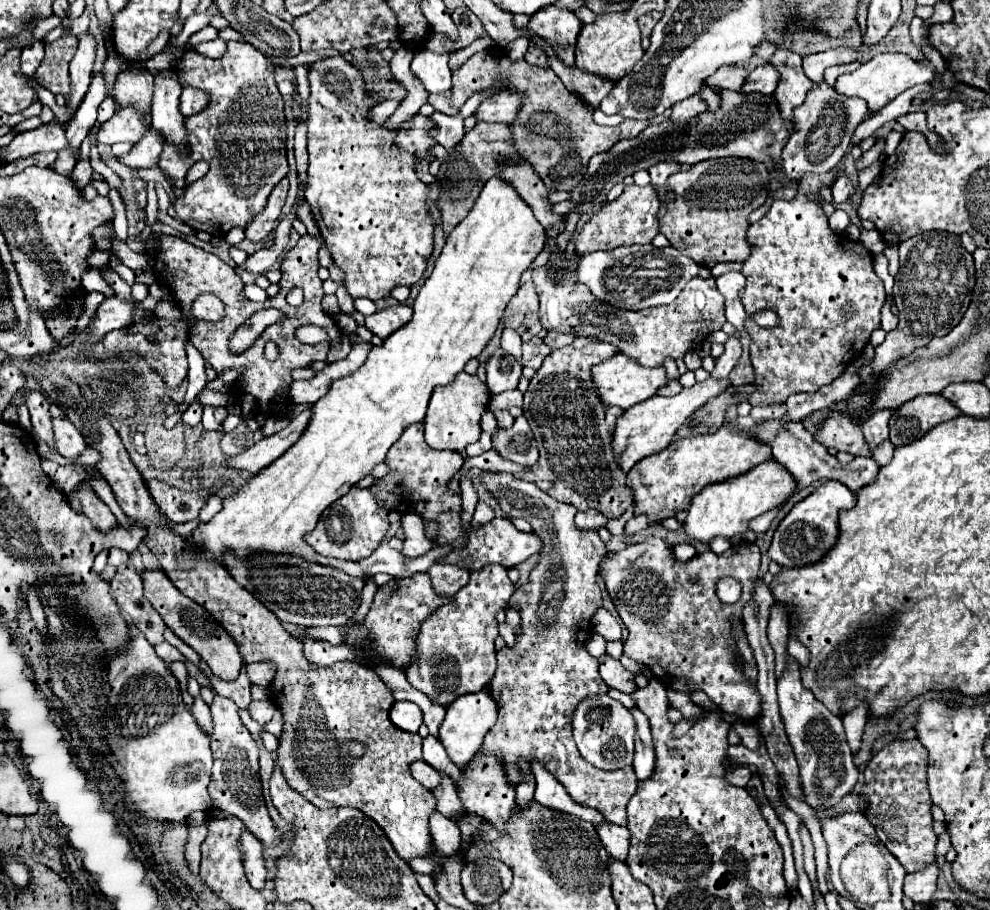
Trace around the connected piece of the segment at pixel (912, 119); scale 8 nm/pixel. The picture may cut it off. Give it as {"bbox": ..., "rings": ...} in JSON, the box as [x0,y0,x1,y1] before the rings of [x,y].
{"bbox":[897,111,927,133],"rings":[[[911,111],[907,115],[901,115],[897,119],[899,125],[905,127],[905,131],[919,131],[919,133],[927,133],[927,125],[925,125],[925,113],[923,111]]]}

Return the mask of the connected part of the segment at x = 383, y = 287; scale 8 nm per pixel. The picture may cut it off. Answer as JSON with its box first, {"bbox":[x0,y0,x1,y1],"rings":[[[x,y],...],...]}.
{"bbox":[305,57,439,299],"rings":[[[327,57],[327,59],[321,59],[313,65],[311,73],[309,73],[309,83],[311,83],[311,97],[309,97],[308,105],[308,132],[307,132],[307,151],[309,156],[308,171],[307,171],[307,191],[305,191],[305,201],[311,205],[311,213],[313,213],[313,219],[325,239],[325,245],[327,249],[331,251],[333,255],[333,261],[337,267],[341,267],[341,271],[345,273],[345,285],[347,285],[347,291],[351,293],[351,297],[367,297],[367,299],[381,299],[381,297],[389,297],[391,291],[399,285],[415,285],[425,267],[427,267],[427,259],[433,251],[433,229],[435,229],[435,221],[433,217],[429,215],[429,207],[427,207],[427,195],[431,191],[431,185],[429,183],[423,183],[417,173],[415,173],[415,165],[419,159],[429,159],[431,161],[431,149],[435,145],[439,145],[433,137],[431,137],[431,131],[435,127],[433,119],[431,117],[425,117],[425,115],[413,115],[409,117],[405,123],[401,123],[397,129],[389,129],[385,125],[381,127],[371,127],[369,125],[369,111],[379,103],[379,93],[371,95],[365,87],[365,81],[361,77],[361,71],[351,65],[349,61],[345,61],[343,57]]]}

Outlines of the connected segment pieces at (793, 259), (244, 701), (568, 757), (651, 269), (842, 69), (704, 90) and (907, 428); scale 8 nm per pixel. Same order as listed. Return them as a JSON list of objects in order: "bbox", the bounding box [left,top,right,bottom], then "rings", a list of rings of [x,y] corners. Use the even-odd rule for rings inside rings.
[{"bbox":[741,165,885,405],"rings":[[[839,165],[829,173],[805,173],[799,181],[789,181],[787,177],[771,179],[769,191],[779,191],[787,185],[797,185],[797,193],[791,201],[773,199],[767,215],[757,223],[749,225],[749,243],[753,243],[749,259],[743,263],[741,273],[747,277],[743,307],[751,315],[759,309],[771,309],[779,315],[779,325],[775,329],[763,329],[753,321],[745,321],[745,329],[751,335],[751,365],[755,369],[757,389],[751,395],[751,405],[775,405],[783,403],[793,393],[809,393],[837,379],[845,367],[859,359],[873,329],[881,327],[881,307],[885,303],[883,281],[873,271],[871,253],[859,243],[851,241],[847,235],[837,235],[829,229],[823,207],[815,195],[821,187],[831,187],[835,177],[841,173]]]},{"bbox":[201,663,253,709],"rings":[[[205,663],[201,665],[201,669],[203,669],[203,673],[211,679],[215,693],[219,693],[219,695],[223,695],[223,697],[231,697],[241,709],[247,709],[247,705],[251,705],[251,701],[253,701],[253,699],[251,699],[251,691],[249,691],[251,683],[249,683],[249,679],[247,679],[247,675],[245,675],[245,667],[243,667],[241,675],[237,677],[237,681],[217,679],[215,675],[211,675],[211,671],[207,669]]]},{"bbox":[479,471,639,825],"rings":[[[481,471],[479,479],[481,479],[481,485],[499,501],[501,509],[507,515],[527,519],[533,531],[543,541],[539,565],[531,571],[529,583],[519,587],[509,603],[509,607],[519,609],[521,633],[517,635],[517,641],[513,647],[505,647],[497,651],[497,671],[493,679],[489,681],[489,693],[499,705],[499,717],[497,717],[495,727],[491,727],[491,731],[485,735],[483,751],[487,755],[499,757],[505,769],[505,775],[513,787],[523,781],[523,769],[519,765],[521,759],[529,767],[533,765],[533,761],[539,761],[565,787],[565,791],[571,795],[575,803],[601,811],[603,817],[615,825],[627,825],[625,805],[629,803],[629,799],[639,787],[633,767],[615,769],[615,771],[595,769],[593,765],[587,765],[583,757],[579,757],[579,751],[575,749],[575,741],[571,737],[571,713],[575,711],[575,705],[579,705],[583,697],[601,695],[609,691],[607,683],[599,675],[599,661],[591,657],[589,651],[585,649],[585,641],[593,633],[591,617],[603,605],[597,575],[599,575],[599,565],[603,557],[607,555],[605,543],[599,539],[597,531],[579,531],[575,527],[573,505],[555,501],[553,497],[543,493],[535,483],[523,481],[515,477],[513,473],[493,473],[493,471]]]},{"bbox":[577,245,701,311],"rings":[[[631,245],[583,255],[577,267],[577,279],[589,287],[593,297],[609,305],[617,305],[619,309],[635,311],[673,303],[681,289],[699,273],[699,269],[701,267],[695,261],[681,255],[673,247],[657,249],[653,245]],[[637,269],[647,269],[647,279],[641,279],[637,275]]]},{"bbox":[824,61,861,86],"rings":[[[855,61],[850,64],[829,67],[824,72],[824,79],[830,86],[834,86],[838,76],[842,75],[842,73],[853,72],[858,69],[860,65],[861,64],[858,61]]]},{"bbox":[698,86,721,111],"rings":[[[702,86],[698,94],[710,107],[709,111],[715,111],[721,104],[721,99],[717,93],[715,93],[710,87]]]},{"bbox":[889,395,961,447],"rings":[[[919,395],[893,411],[889,421],[889,439],[895,447],[909,445],[921,439],[929,429],[949,419],[955,419],[961,411],[941,395]]]}]

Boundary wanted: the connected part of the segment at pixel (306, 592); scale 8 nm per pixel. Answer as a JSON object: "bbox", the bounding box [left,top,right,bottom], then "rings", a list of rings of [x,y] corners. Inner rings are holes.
{"bbox":[221,551,361,627],"rings":[[[225,551],[221,561],[231,577],[283,623],[301,623],[307,627],[345,625],[361,605],[361,579],[331,565],[319,565],[299,555],[267,551],[249,553],[245,559],[237,557],[235,551]]]}

